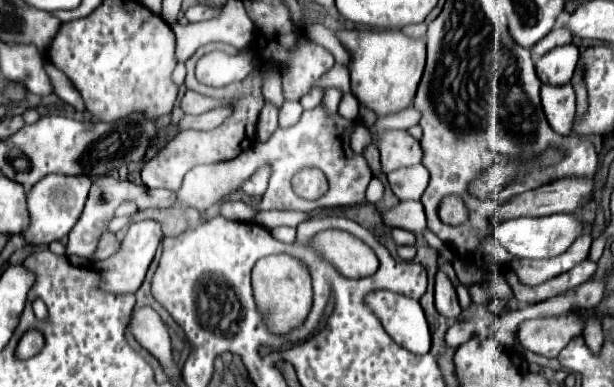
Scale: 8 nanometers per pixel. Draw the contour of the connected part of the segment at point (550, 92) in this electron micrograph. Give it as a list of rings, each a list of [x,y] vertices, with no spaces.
[[[571,84],[565,86],[541,86],[541,102],[549,126],[557,134],[571,134],[571,122],[575,116],[575,90]]]

